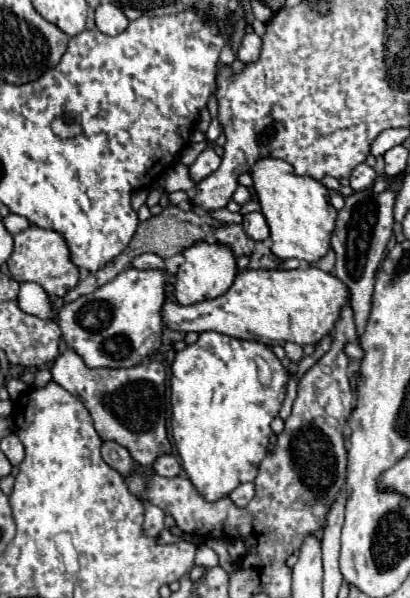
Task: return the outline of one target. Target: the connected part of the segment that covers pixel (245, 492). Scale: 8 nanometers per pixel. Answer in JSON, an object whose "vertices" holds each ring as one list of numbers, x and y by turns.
{"vertices":[[242,483,230,495,230,499,236,507,246,507,252,501,252,497,254,497,254,483]]}

